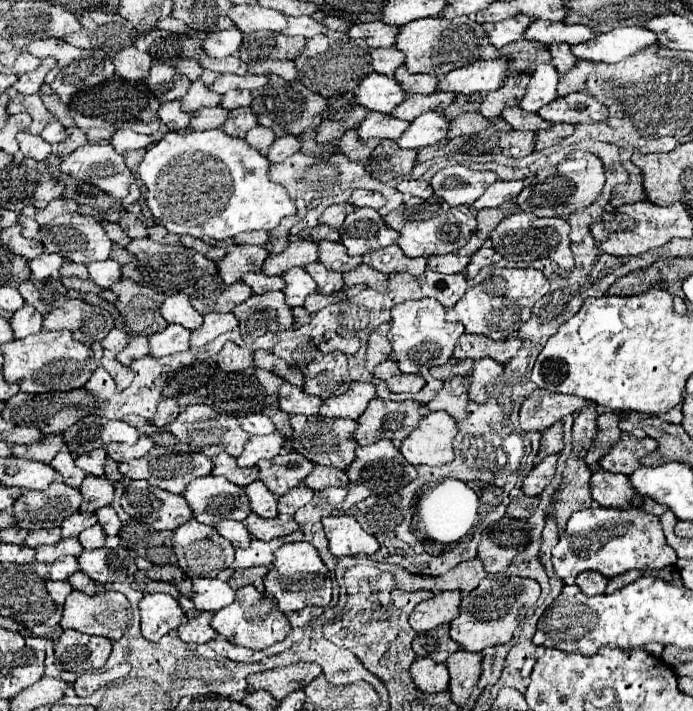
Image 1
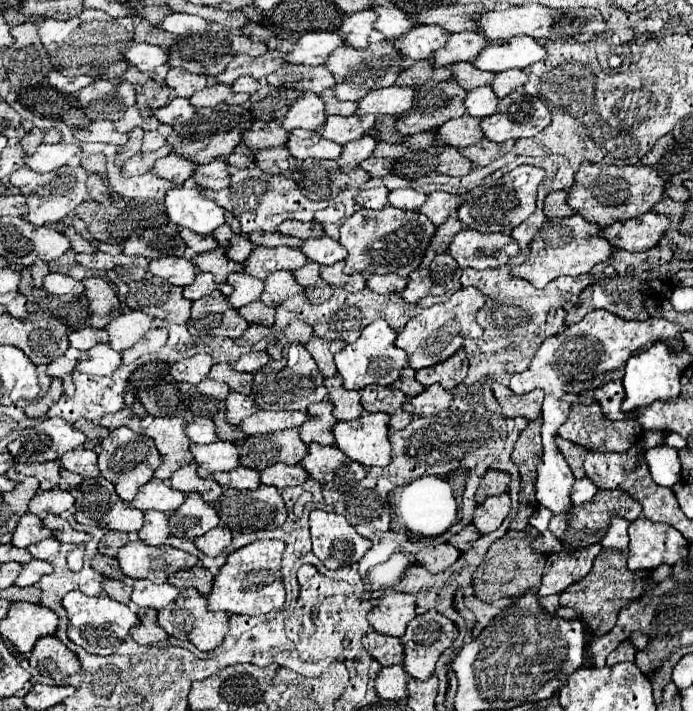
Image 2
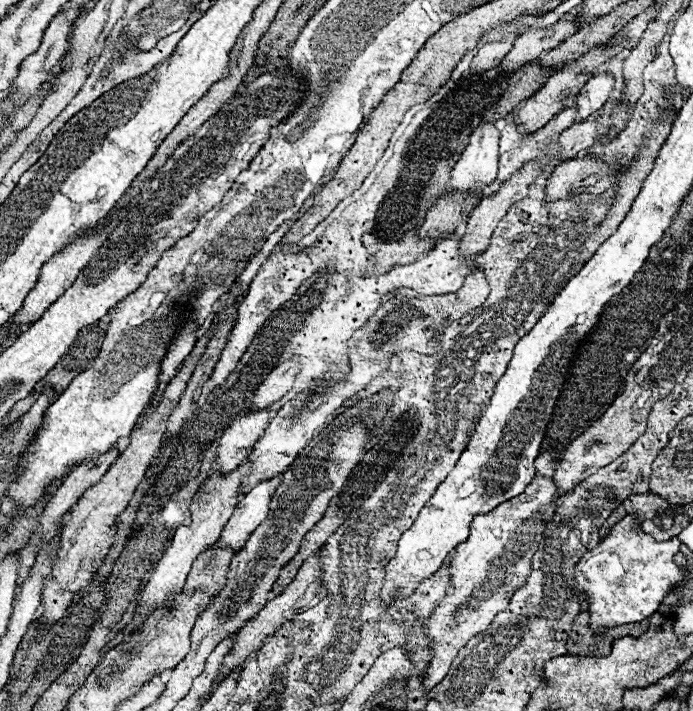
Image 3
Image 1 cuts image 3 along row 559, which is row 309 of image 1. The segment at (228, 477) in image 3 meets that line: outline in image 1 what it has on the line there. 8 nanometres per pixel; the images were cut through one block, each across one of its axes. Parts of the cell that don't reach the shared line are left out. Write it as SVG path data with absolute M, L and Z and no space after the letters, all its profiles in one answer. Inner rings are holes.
M182 292L174 294L174 296L168 296L164 300L164 304L160 306L160 314L164 316L166 322L182 324L188 330L198 330L204 322L204 316L198 310L194 310L194 306L190 302L190 296L182 294Z

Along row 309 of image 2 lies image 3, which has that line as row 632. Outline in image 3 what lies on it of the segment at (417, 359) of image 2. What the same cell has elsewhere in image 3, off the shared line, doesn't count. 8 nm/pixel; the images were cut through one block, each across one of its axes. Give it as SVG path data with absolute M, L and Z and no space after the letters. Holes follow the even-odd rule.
M562 450L540 454L534 462L534 480L524 488L524 492L498 504L486 514L478 514L472 520L468 540L456 546L454 556L450 558L452 588L426 624L430 648L434 650L430 668L424 672L426 690L434 688L446 676L458 650L478 632L488 630L494 616L506 610L514 592L528 582L532 574L532 556L544 540L542 532L546 530L546 522L556 516L558 486L554 484L554 468L558 466L560 456L564 456Z

